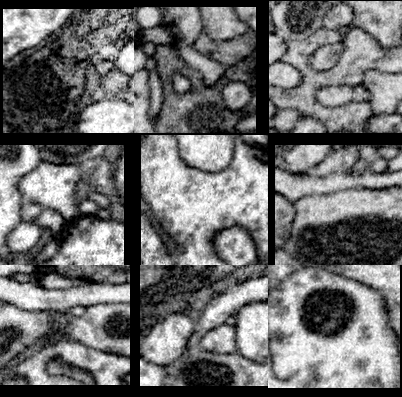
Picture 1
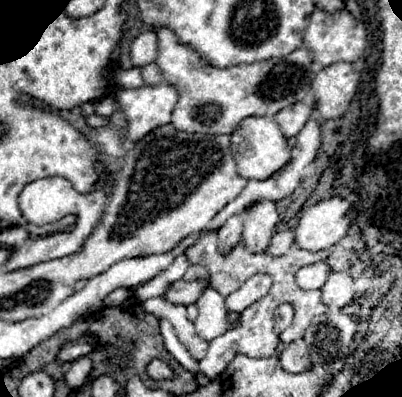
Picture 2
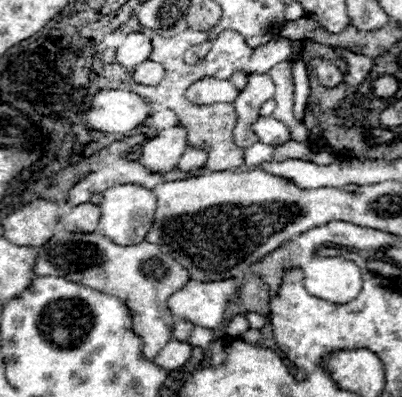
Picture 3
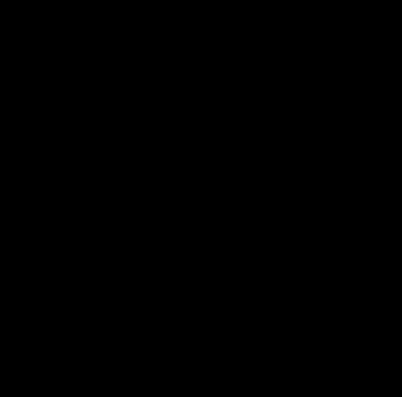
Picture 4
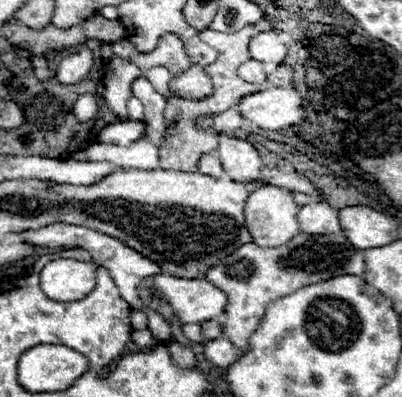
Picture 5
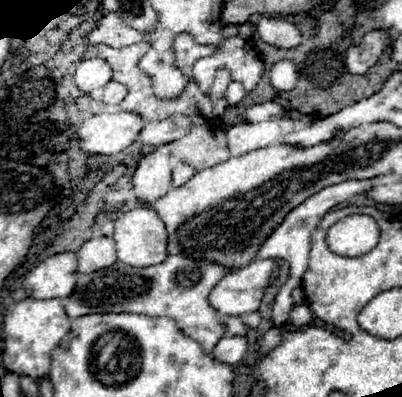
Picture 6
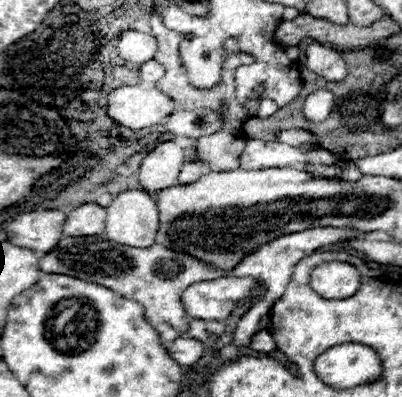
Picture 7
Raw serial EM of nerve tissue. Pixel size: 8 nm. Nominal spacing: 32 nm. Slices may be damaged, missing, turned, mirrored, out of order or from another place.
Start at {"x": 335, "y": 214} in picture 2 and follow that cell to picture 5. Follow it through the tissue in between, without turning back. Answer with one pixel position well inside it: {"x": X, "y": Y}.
{"x": 273, "y": 109}

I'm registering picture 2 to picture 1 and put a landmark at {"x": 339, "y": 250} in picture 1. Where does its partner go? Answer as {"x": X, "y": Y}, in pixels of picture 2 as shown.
{"x": 182, "y": 164}

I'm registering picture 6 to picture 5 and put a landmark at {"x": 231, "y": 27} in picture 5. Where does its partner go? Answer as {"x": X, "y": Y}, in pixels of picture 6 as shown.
{"x": 119, "y": 45}

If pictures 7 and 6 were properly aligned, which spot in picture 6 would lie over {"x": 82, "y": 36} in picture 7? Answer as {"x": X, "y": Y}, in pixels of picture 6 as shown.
{"x": 38, "y": 80}

